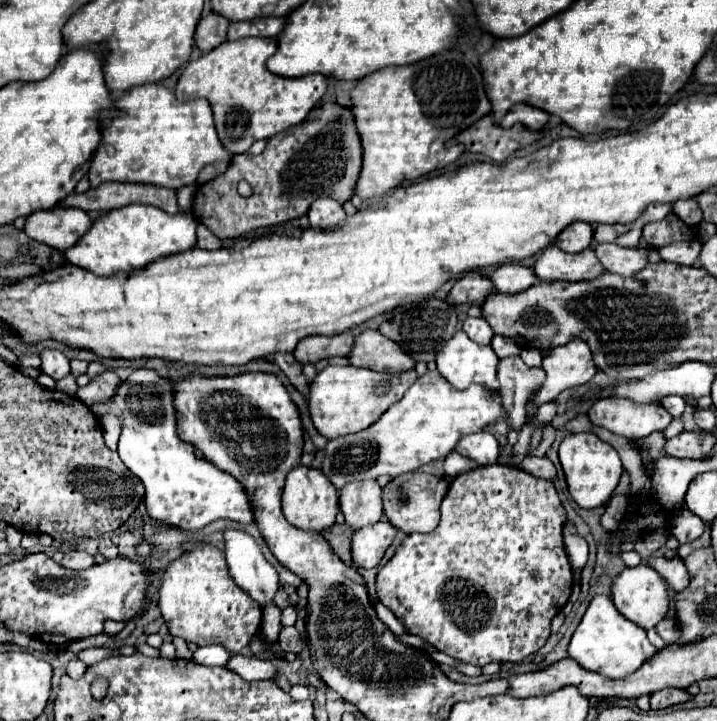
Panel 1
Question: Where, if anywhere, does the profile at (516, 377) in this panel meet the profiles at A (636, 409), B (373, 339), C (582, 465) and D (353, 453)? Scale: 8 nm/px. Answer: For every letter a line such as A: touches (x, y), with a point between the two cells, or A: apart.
A: apart
B: apart
C: apart
D: touches (502, 403)

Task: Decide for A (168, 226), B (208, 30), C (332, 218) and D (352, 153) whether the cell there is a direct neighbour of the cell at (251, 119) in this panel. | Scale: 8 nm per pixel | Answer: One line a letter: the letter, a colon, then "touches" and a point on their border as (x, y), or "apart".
A: apart
B: touches (213, 47)
C: apart
D: touches (297, 123)

